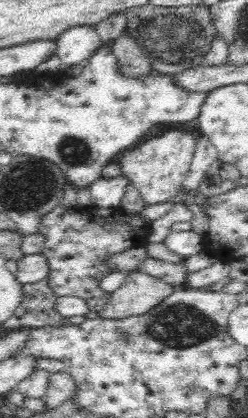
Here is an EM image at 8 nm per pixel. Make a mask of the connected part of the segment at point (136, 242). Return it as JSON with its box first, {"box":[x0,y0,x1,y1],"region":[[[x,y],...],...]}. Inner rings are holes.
{"box":[39,203,151,312],"region":[[[61,203],[41,218],[39,233],[44,236],[40,253],[49,265],[49,286],[57,297],[75,295],[86,301],[91,311],[101,312],[111,293],[102,290],[100,281],[109,273],[109,259],[132,247],[146,247],[151,222],[142,212],[122,212],[119,207],[100,208],[94,205],[66,209]]]}

